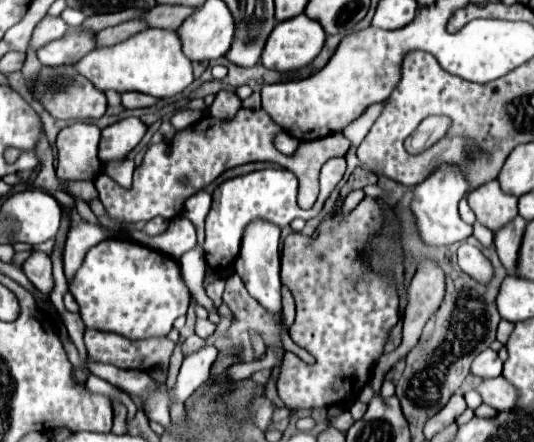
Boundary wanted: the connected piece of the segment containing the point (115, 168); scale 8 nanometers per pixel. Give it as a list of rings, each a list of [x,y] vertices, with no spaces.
[[[125,158],[125,160],[113,160],[109,164],[105,164],[105,172],[117,180],[121,186],[131,186],[131,176],[135,170],[135,162]]]

